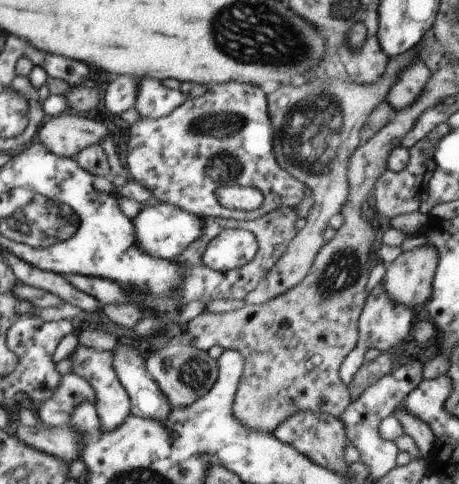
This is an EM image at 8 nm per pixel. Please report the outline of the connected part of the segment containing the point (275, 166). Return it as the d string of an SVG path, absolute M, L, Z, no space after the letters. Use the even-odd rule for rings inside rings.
M223 84L198 98L186 100L179 108L163 118L139 117L130 128L130 142L127 148L126 174L143 188L151 190L159 202L179 206L187 212L207 216L219 216L238 221L252 221L265 216L278 208L297 206L307 195L305 185L297 180L288 169L279 164L275 152L276 130L271 122L270 102L263 88L245 88L245 84ZM223 186L258 188L264 194L263 205L254 211L229 209L217 198L217 190Z

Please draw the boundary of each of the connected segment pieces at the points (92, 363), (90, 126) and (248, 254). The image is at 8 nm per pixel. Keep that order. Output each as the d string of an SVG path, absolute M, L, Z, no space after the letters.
M79 345L71 352L69 359L71 360L72 373L85 378L95 388L95 406L97 406L97 416L101 418L103 430L111 432L117 426L125 423L125 420L128 420L128 417L132 414L132 397L129 396L128 389L117 376L115 352Z
M75 112L50 117L40 128L36 139L59 156L75 158L85 148L100 145L109 136L105 123L86 117Z
M228 229L209 243L203 264L221 272L243 268L257 256L259 248L260 242L253 232Z

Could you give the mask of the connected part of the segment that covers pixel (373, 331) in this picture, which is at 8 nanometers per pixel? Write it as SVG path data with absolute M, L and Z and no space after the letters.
M383 278L369 292L368 302L365 304L363 313L359 318L359 339L357 340L356 346L353 347L353 352L351 352L342 364L340 374L345 384L351 384L353 382L353 374L359 370L359 366L361 366L364 359L364 352L367 352L369 349L387 352L409 330L409 324L411 324L411 310L409 310L409 306L397 304L397 302L389 299L389 296L383 290L383 284L381 282L383 282Z

